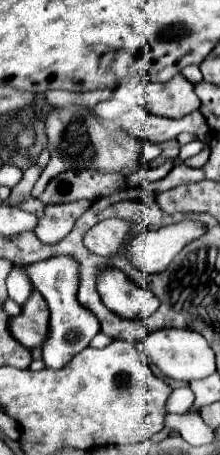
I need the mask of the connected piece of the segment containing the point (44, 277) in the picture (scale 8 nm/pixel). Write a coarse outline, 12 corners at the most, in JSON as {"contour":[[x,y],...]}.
{"contour":[[77,262],[21,266],[51,310],[43,362],[65,368],[101,330],[77,302]]}

